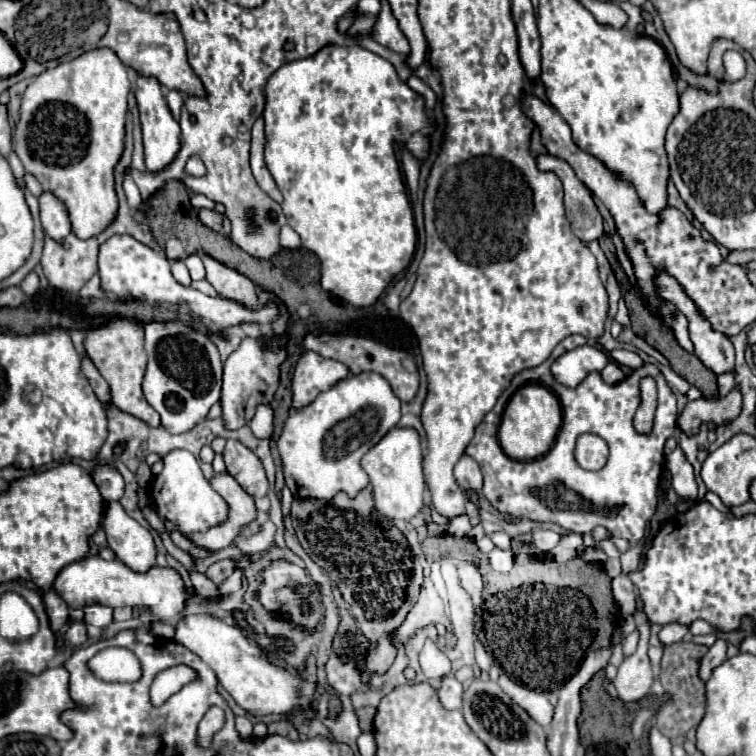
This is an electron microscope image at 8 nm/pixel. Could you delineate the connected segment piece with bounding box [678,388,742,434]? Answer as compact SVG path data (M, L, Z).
M734 388L722 400L712 398L712 400L688 402L684 412L678 416L678 426L682 428L682 432L694 434L694 432L698 432L702 422L714 422L714 424L732 422L740 414L740 408L742 408L742 396L740 396L738 388Z

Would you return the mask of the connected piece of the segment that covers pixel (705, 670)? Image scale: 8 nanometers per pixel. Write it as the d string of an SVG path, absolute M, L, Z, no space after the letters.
M718 638L718 640L714 642L714 646L708 650L708 654L702 658L702 662L700 662L700 678L702 678L704 682L710 678L712 670L724 662L724 658L726 658L726 646L728 646L726 640Z

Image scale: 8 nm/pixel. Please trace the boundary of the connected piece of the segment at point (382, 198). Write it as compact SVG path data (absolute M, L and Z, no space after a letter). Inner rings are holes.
M328 46L328 48L320 50L318 54L314 54L312 58L284 64L268 80L266 108L264 108L264 120L266 120L266 166L268 166L276 186L280 188L280 192L284 196L282 208L284 208L286 220L292 226L292 230L298 232L298 236L302 240L302 246L308 248L310 252L314 252L320 258L320 272L322 272L320 286L326 292L330 292L330 294L334 294L338 298L344 298L352 306L372 306L380 298L380 294L386 290L390 280L396 274L400 274L406 266L409 266L410 260L412 260L414 246L416 246L416 228L414 228L412 205L410 198L408 198L406 184L402 180L402 170L400 170L400 164L398 164L394 142L408 146L418 160L424 160L426 152L428 152L428 136L426 134L430 134L434 130L434 122L424 114L426 112L424 112L422 96L418 96L414 90L410 90L398 78L394 66L388 60L384 60L384 58L376 56L374 52L368 52L368 50L360 48L360 46Z

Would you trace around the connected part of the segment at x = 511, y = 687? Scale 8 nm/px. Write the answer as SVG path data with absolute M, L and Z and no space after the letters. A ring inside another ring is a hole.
M500 674L498 684L500 684L500 688L502 688L518 706L522 706L538 724L542 724L544 728L550 726L550 718L554 716L554 706L548 702L548 698L546 698L542 692L526 690L526 688L520 686L518 682L510 680L506 674Z

